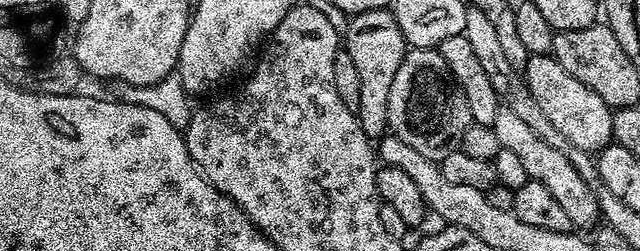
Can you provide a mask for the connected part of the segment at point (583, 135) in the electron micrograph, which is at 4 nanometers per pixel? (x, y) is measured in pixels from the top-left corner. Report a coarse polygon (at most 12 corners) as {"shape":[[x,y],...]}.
{"shape":[[551,55],[525,78],[553,129],[582,151],[613,139],[613,114]]}

